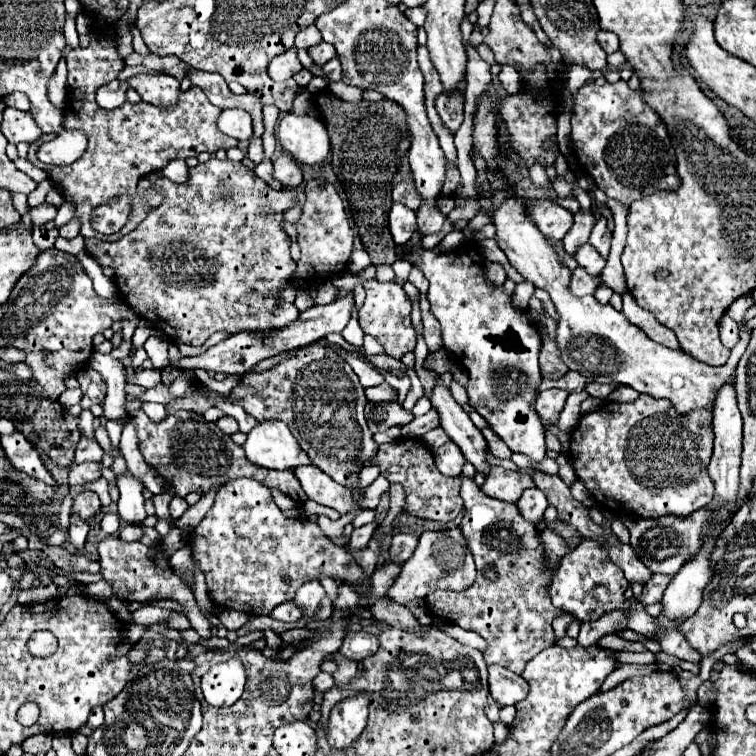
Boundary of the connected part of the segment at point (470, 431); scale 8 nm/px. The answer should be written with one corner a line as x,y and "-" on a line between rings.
431,371
431,373
435,377
435,387
431,391
431,403
433,403
433,409
437,409
437,413
439,413
441,427
451,437
451,441
455,441
459,445
465,459
471,461
477,471
487,473
489,465
485,463
485,455
483,455
483,451
487,449
485,437
473,425
473,421
463,411
463,407
453,399
449,387
443,385
441,375
435,371

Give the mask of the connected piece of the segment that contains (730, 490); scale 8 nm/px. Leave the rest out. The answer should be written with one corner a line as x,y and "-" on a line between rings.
729,381
719,387
715,405
713,405
715,449
713,449
713,457
707,467
707,473
715,481
715,499
709,503
709,507
735,499
735,491
739,489
739,463
741,463
741,439
743,439
741,429
743,429
743,417
737,407
737,391
735,391
735,383

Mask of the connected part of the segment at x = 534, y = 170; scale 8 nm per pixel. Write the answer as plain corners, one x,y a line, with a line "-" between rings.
533,163
531,167
529,167
529,177
531,177
531,181
537,185
537,187
549,187
551,189
551,183
549,183
549,179
547,179
547,173
545,173
545,167
541,165
541,163

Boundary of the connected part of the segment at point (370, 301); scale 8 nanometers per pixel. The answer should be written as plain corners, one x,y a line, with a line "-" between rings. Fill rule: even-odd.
365,281
365,293
367,293
367,299
365,299
363,307
359,309
359,323
361,323
363,331
373,335
385,347
387,355
391,355
395,359
401,359
403,353
413,351
415,349
415,329
413,329
411,317
409,317
411,303
407,297
403,297
405,295
403,287
395,281
389,281
389,283
-
383,299
385,299
385,307
383,307
-
379,311
381,311
381,319
379,319

